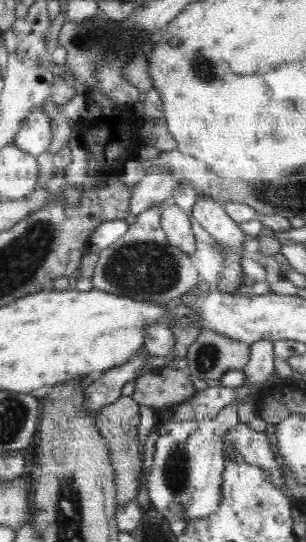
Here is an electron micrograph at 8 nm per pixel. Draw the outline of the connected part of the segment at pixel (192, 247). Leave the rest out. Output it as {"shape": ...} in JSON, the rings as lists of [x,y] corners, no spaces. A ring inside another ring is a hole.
{"shape":[[[174,204],[162,211],[160,220],[162,230],[166,233],[168,242],[190,256],[194,254],[196,250],[196,238],[194,233],[192,233],[190,215]]]}

